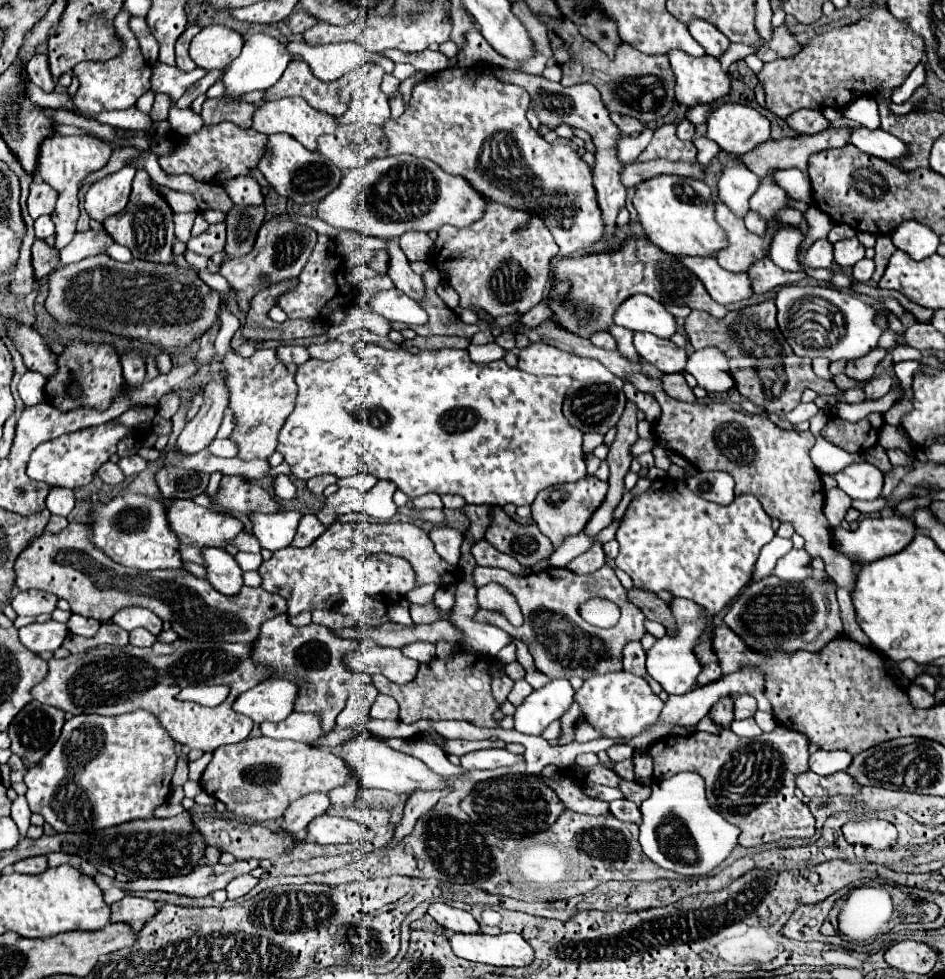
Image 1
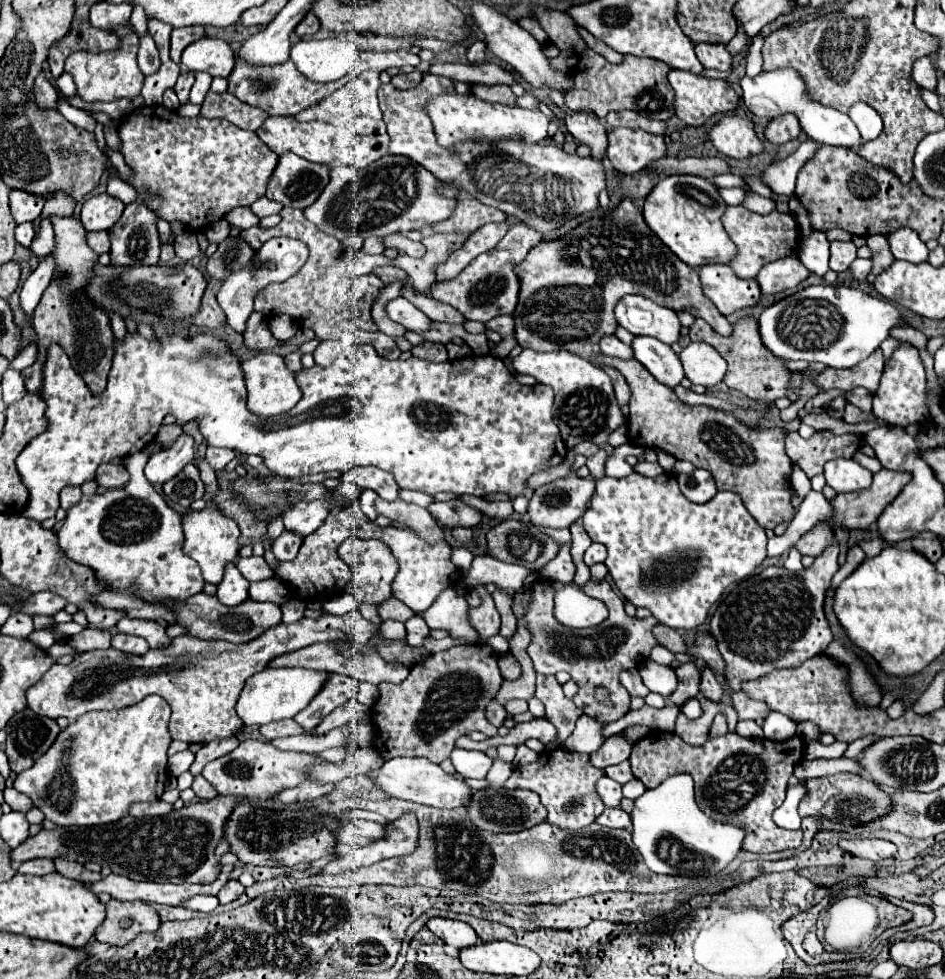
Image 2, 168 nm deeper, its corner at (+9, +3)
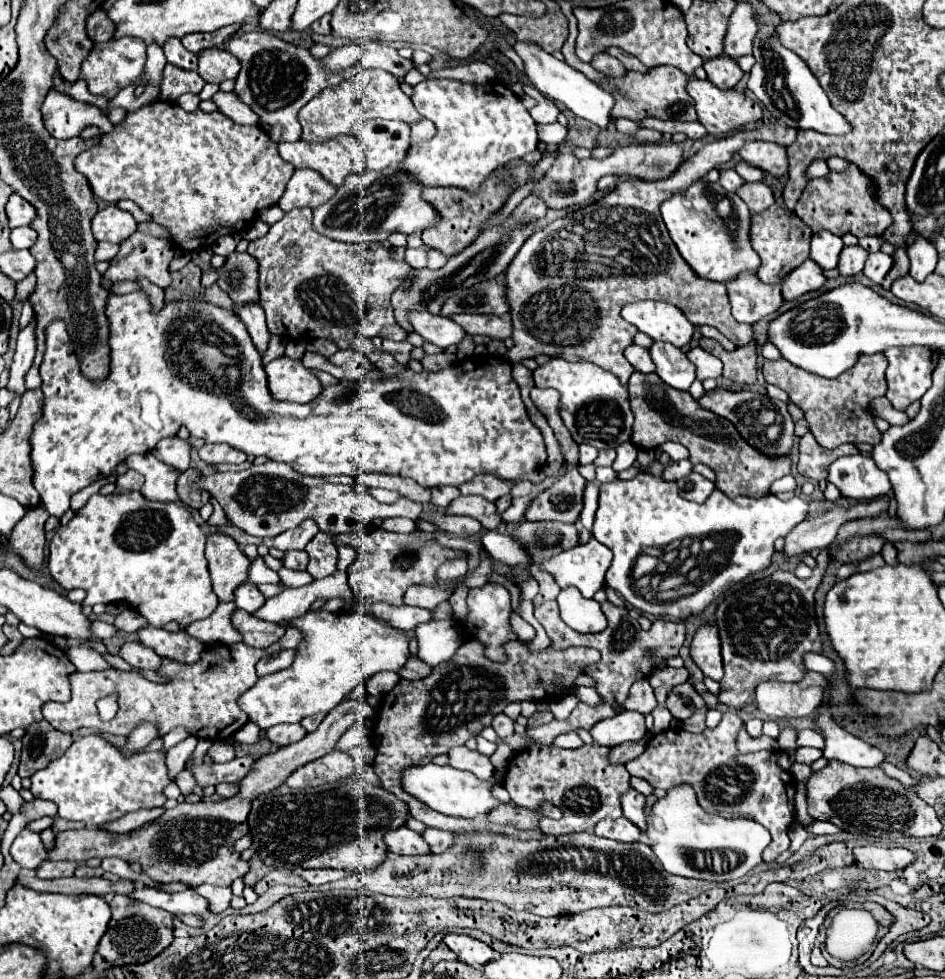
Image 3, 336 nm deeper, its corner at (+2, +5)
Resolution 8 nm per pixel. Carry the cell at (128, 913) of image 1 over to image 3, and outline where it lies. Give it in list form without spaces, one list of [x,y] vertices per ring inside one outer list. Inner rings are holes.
[[[114,895],[110,901],[112,909],[112,919],[108,923],[108,931],[100,939],[98,953],[112,961],[112,963],[138,963],[138,961],[148,961],[150,957],[156,957],[170,941],[174,939],[172,931],[172,913],[152,907],[148,903],[142,903],[138,899],[126,897],[126,895]]]

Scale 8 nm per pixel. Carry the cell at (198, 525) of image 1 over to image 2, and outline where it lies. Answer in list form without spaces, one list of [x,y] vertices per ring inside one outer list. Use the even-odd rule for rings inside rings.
[[[211,503],[203,511],[191,511],[183,517],[183,529],[185,529],[185,545],[183,551],[195,559],[203,571],[203,577],[207,583],[219,585],[219,579],[223,579],[223,571],[227,563],[235,563],[239,555],[239,527],[233,519],[221,515]]]

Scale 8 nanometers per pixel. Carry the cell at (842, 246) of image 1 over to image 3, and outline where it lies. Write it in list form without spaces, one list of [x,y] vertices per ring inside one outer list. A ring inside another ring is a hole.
[[[860,245],[854,247],[844,247],[840,253],[840,261],[838,261],[838,271],[840,275],[848,277],[848,275],[856,275],[864,269],[864,261],[868,257],[868,251],[862,249]]]

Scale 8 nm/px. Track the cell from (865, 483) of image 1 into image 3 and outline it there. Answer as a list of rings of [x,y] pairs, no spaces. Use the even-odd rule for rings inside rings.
[[[864,455],[836,459],[828,469],[828,481],[850,499],[876,499],[892,489],[886,473],[876,467],[872,457]]]

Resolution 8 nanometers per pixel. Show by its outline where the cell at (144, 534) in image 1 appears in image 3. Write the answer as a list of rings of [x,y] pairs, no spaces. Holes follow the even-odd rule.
[[[140,491],[92,495],[88,503],[76,511],[74,519],[56,529],[50,541],[50,575],[66,589],[86,589],[84,605],[124,603],[146,617],[148,625],[162,627],[168,621],[178,621],[182,629],[192,621],[206,619],[214,613],[218,597],[214,595],[206,557],[206,535],[192,519],[190,511],[178,503],[148,501]]]

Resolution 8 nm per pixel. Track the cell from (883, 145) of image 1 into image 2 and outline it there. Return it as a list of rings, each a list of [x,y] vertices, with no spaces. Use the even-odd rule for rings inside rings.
[[[795,69],[761,71],[757,77],[745,75],[739,81],[739,85],[743,89],[743,101],[753,115],[775,119],[785,113],[793,113],[799,119],[801,129],[807,137],[811,137],[819,143],[825,143],[825,145],[841,145],[841,147],[847,145],[847,147],[855,147],[855,149],[861,147],[861,135],[859,135],[859,129],[855,127],[855,123],[851,121],[851,117],[845,113],[839,113],[837,109],[825,107],[825,105],[809,99],[807,85],[803,85],[803,79],[799,77],[799,73]]]

